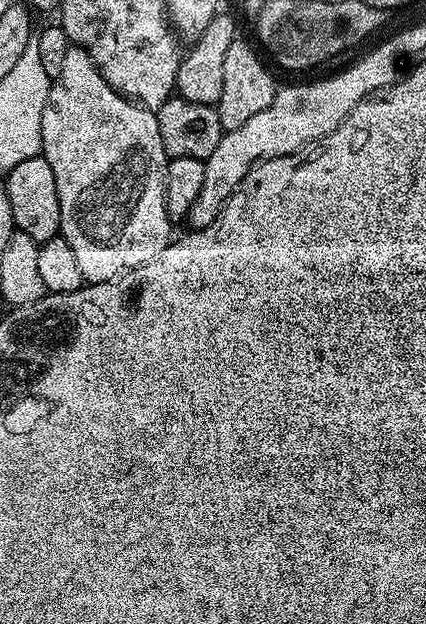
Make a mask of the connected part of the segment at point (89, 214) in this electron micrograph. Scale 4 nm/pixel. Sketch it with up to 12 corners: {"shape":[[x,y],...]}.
{"shape":[[68,45],[41,116],[84,283],[172,241],[155,111]]}

